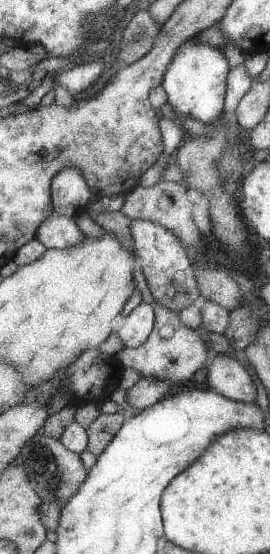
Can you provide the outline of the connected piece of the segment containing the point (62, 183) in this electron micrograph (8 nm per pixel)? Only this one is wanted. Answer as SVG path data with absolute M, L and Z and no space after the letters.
M65 166L51 181L53 214L75 218L94 199L83 169Z

